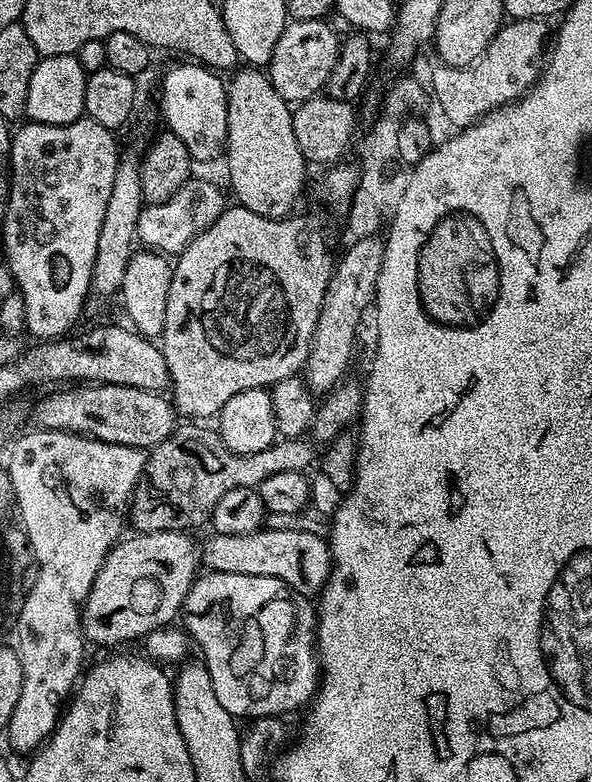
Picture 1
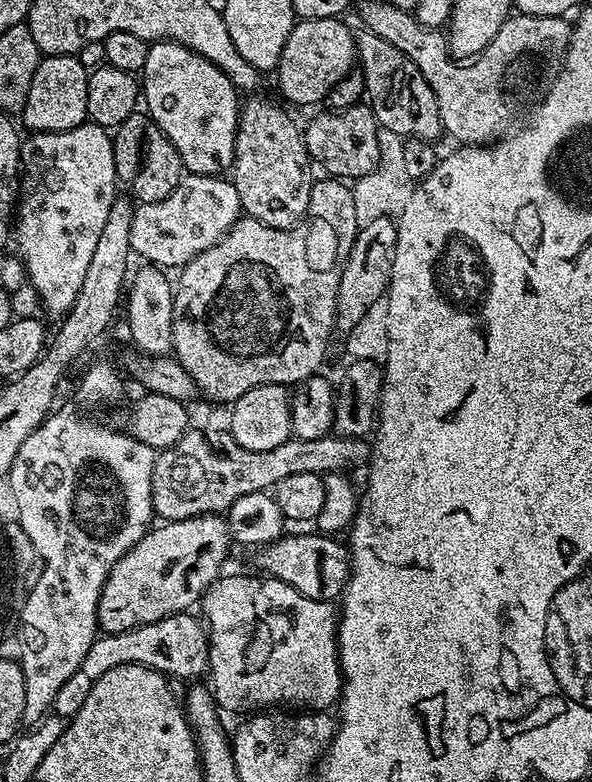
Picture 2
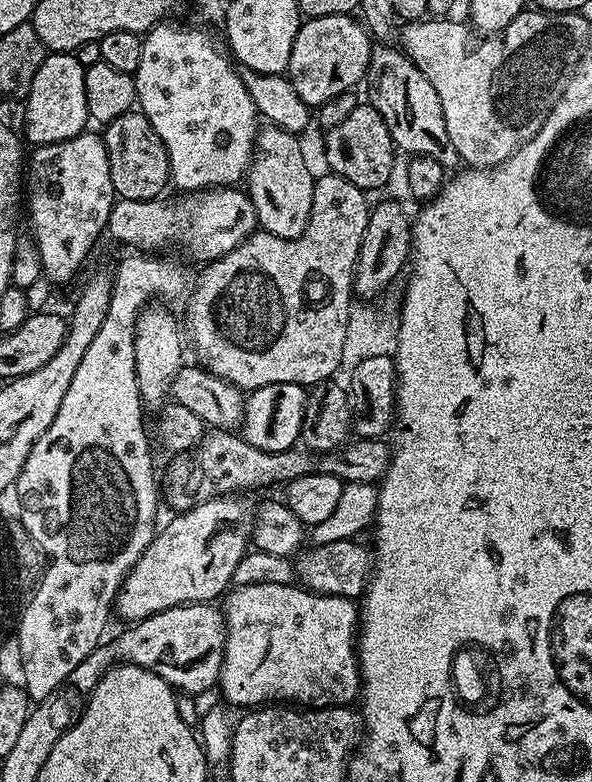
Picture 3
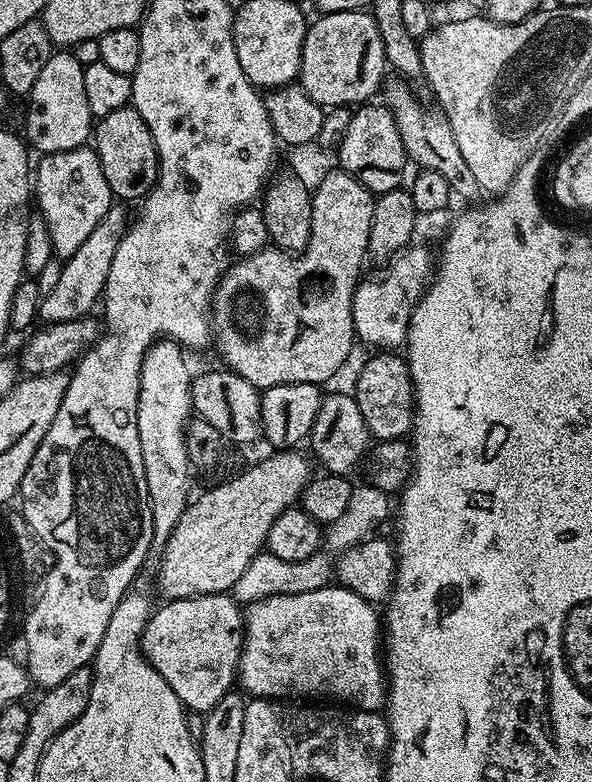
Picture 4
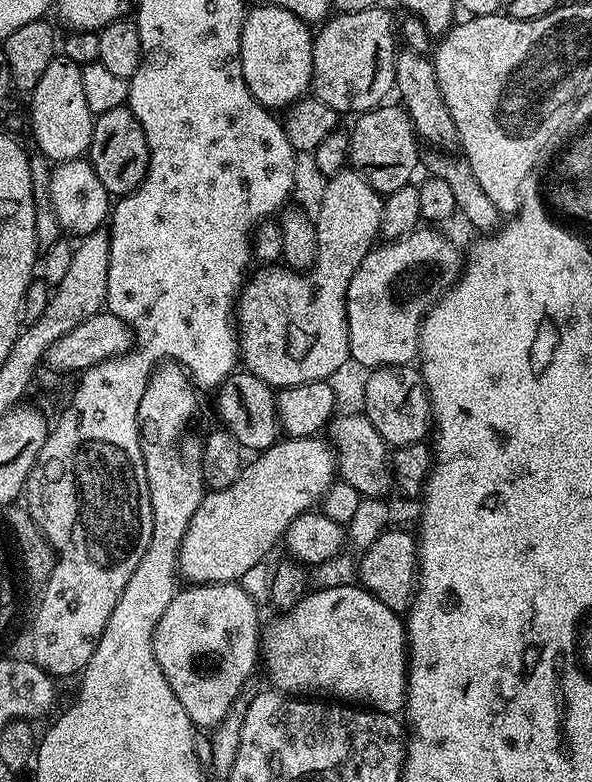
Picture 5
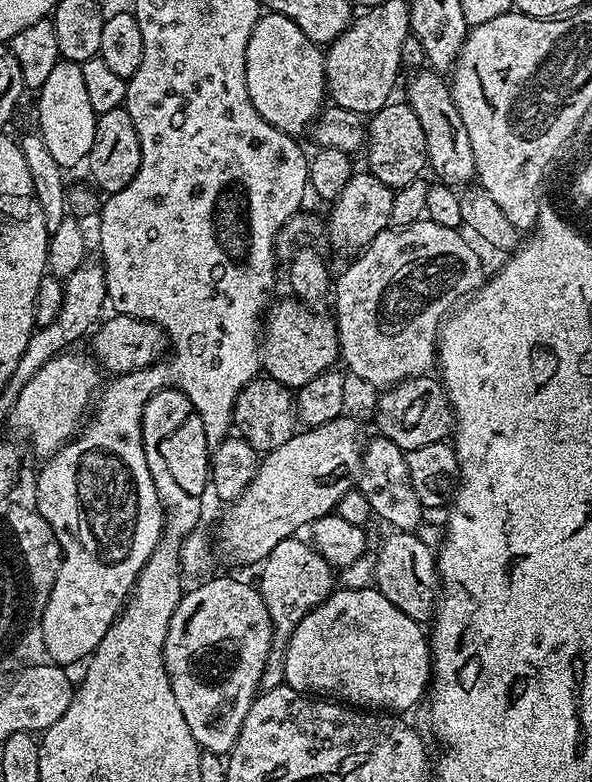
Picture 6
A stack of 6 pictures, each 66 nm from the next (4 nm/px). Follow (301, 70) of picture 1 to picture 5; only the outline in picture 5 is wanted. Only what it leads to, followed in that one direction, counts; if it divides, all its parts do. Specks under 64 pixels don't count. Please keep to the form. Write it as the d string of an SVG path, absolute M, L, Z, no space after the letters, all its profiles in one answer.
M383 6L357 12L342 12L325 19L319 28L312 42L311 91L315 99L326 102L326 106L330 106L338 114L368 112L385 103L389 99L388 91L391 93L396 83L398 32L394 27L394 20L392 24L391 14Z

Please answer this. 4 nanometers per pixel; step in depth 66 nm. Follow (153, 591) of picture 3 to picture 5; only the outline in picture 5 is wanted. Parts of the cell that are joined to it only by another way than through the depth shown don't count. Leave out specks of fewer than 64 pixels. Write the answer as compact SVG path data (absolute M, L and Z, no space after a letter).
M316 436L281 438L252 459L256 460L249 464L247 461L241 467L240 476L233 484L209 491L198 510L194 510L194 518L186 528L186 538L182 538L178 565L179 575L193 585L238 582L250 567L267 561L268 551L283 541L290 522L303 512L315 509L338 476L338 457L331 443Z

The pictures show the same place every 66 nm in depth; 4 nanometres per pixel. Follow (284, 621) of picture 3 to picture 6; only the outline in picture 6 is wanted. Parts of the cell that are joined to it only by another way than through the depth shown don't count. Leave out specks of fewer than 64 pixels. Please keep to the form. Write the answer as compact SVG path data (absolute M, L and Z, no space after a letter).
M375 586L362 589L341 587L339 590L333 591L317 608L310 610L298 622L292 637L289 638L288 649L286 650L284 683L305 694L331 694L337 701L348 706L355 706L360 710L379 710L384 714L404 714L407 708L414 707L423 696L425 699L430 688L430 640L425 629L423 632L420 628L423 628L421 621L410 618L410 614L402 614L402 610L398 610L398 606L394 606L394 602L390 602L390 598L382 595L379 588Z

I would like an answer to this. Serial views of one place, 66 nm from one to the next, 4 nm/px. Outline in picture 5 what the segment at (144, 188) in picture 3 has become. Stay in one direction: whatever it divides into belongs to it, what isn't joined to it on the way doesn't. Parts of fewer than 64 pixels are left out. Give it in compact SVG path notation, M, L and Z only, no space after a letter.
M128 106L106 110L106 114L95 117L92 122L92 137L86 153L98 182L116 198L125 197L135 191L147 176L150 150L146 134Z

